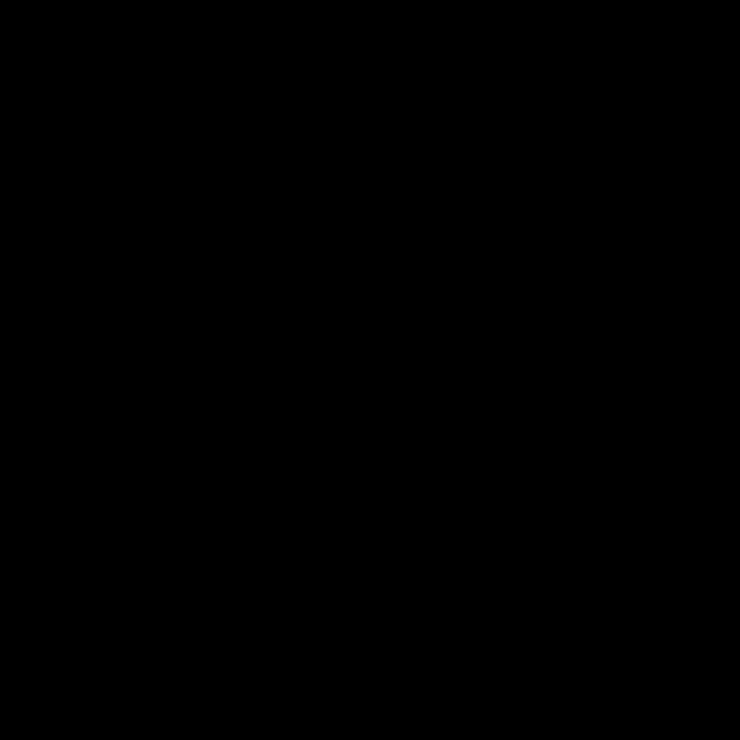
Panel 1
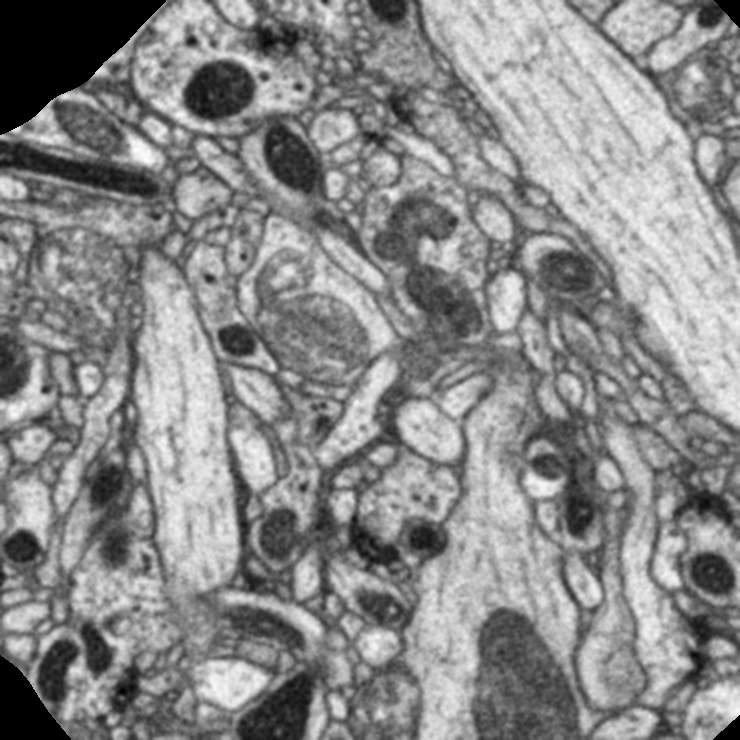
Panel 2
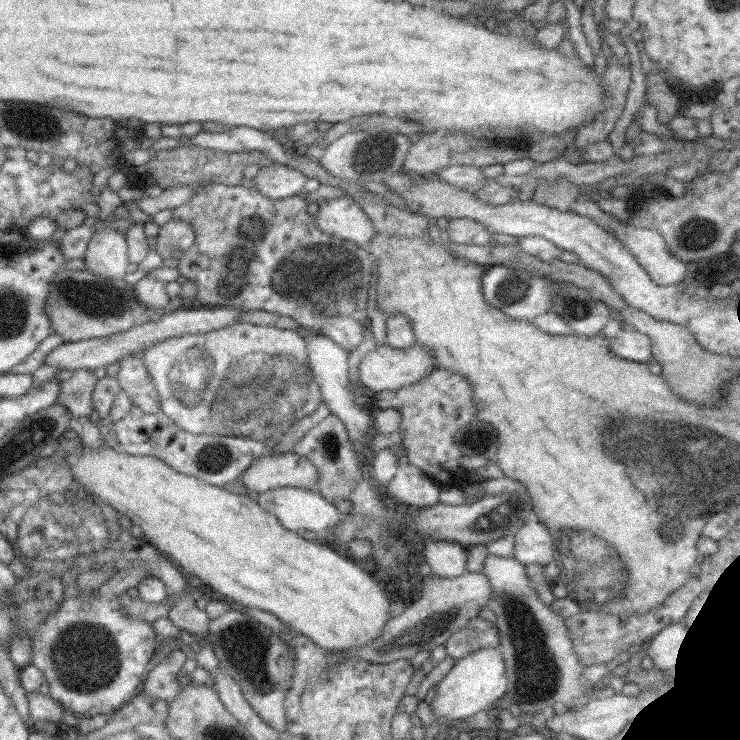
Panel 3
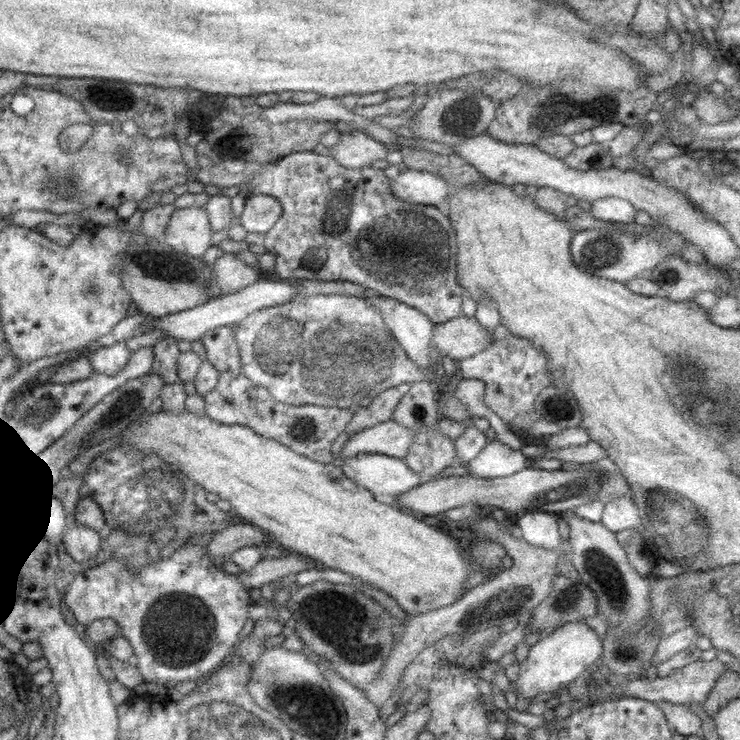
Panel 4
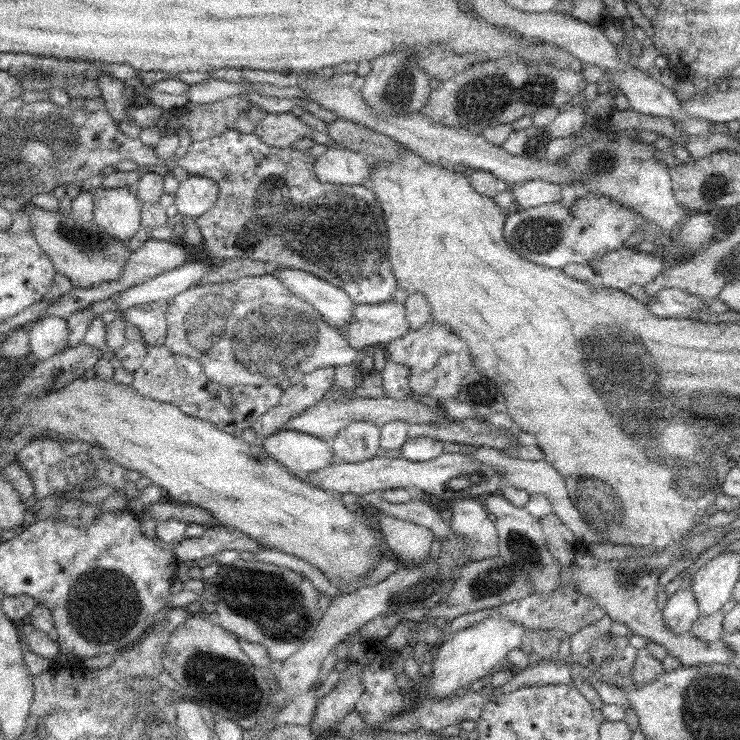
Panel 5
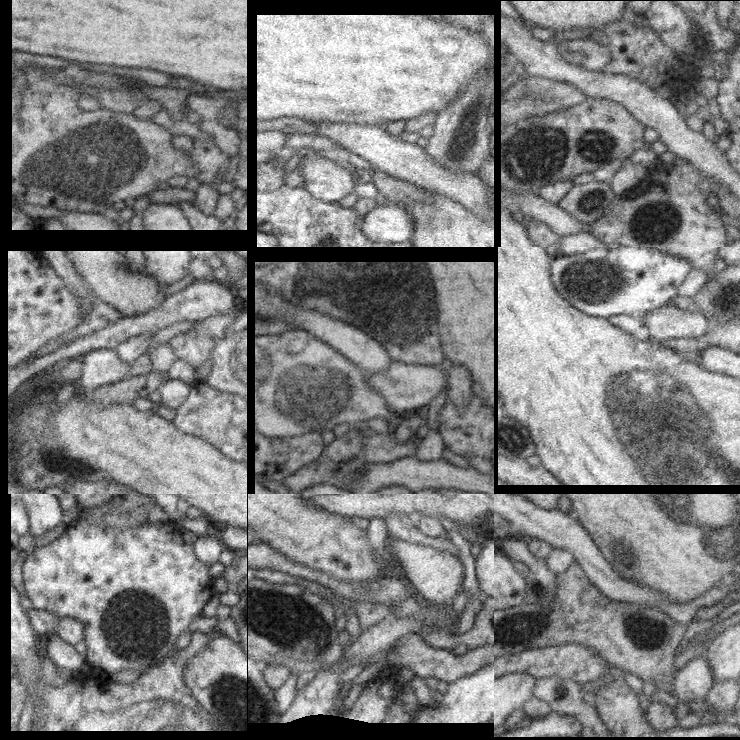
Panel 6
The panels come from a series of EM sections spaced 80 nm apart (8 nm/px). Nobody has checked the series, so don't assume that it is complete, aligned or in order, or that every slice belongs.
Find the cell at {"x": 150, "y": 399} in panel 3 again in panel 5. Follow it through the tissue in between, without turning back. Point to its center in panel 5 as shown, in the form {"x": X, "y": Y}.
{"x": 150, "y": 318}

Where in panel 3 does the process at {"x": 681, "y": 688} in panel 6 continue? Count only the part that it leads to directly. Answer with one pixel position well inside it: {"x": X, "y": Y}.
{"x": 671, "y": 649}

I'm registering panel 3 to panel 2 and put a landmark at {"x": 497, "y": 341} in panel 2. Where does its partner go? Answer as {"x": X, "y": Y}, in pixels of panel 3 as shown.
{"x": 377, "y": 256}

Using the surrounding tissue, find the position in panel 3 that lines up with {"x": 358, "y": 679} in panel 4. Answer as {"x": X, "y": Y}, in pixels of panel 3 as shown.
{"x": 266, "y": 709}

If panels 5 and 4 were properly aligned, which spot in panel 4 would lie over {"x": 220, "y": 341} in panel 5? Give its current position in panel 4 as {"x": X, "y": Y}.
{"x": 292, "y": 362}

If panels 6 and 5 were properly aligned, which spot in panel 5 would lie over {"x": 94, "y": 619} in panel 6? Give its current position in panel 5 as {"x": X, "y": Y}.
{"x": 64, "y": 600}

